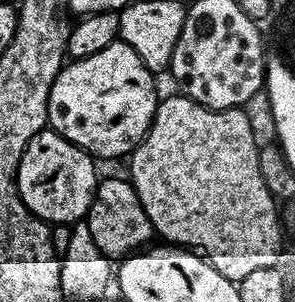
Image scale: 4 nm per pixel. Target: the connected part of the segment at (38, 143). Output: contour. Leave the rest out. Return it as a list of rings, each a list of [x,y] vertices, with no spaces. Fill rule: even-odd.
[[[50,127],[29,139],[29,147],[25,147],[19,164],[19,194],[33,215],[52,226],[82,222],[91,206],[96,184],[94,160],[90,153],[78,149]]]

